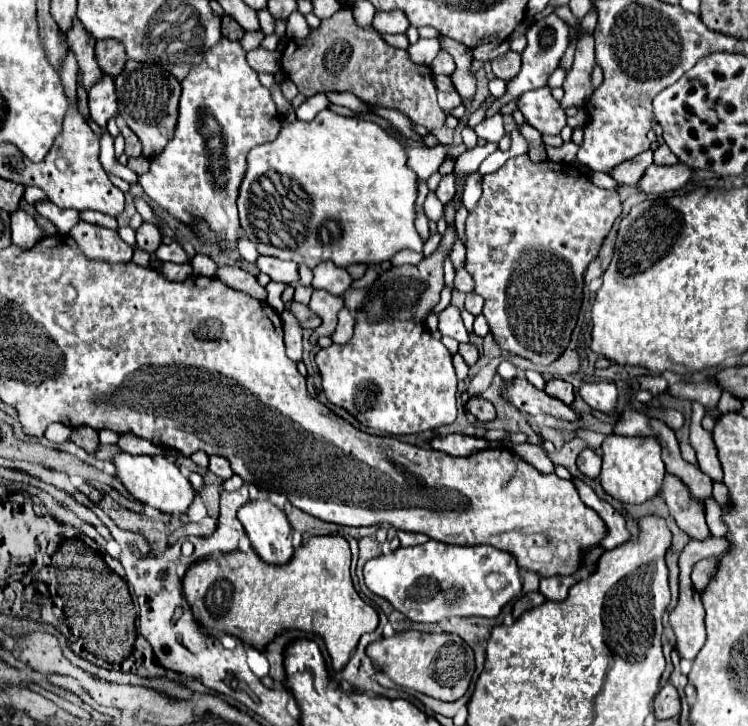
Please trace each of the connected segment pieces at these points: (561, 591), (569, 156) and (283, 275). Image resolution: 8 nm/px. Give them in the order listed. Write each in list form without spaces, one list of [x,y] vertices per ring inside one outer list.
[[[557,575],[557,577],[541,577],[539,593],[547,601],[563,601],[573,583],[575,583],[575,577],[561,577],[561,575]]]
[[[565,142],[561,147],[552,147],[545,144],[548,159],[555,162],[571,163],[576,159],[579,146],[570,142]]]
[[[261,255],[257,259],[257,267],[271,277],[271,281],[287,283],[287,285],[297,285],[299,273],[297,273],[297,263],[275,259],[275,257],[265,257]]]

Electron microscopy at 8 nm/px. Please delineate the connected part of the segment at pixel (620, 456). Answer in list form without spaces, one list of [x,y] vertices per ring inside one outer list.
[[[609,435],[603,441],[603,469],[599,475],[601,487],[607,495],[623,503],[645,503],[655,497],[665,475],[665,467],[661,461],[659,443],[651,437],[623,437]]]

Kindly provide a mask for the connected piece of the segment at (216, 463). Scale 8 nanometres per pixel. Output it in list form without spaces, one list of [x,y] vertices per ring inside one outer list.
[[[209,457],[209,471],[213,471],[215,475],[219,475],[223,479],[229,479],[233,475],[229,463],[225,463],[223,457]]]

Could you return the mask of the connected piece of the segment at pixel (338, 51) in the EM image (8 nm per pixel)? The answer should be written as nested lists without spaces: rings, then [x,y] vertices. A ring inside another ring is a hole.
[[[339,9],[333,17],[323,19],[319,29],[311,29],[307,39],[289,39],[281,57],[281,67],[305,97],[349,91],[371,105],[397,109],[413,123],[431,131],[439,129],[447,117],[437,105],[431,69],[413,63],[407,51],[387,45],[373,27],[357,27],[347,9]]]

